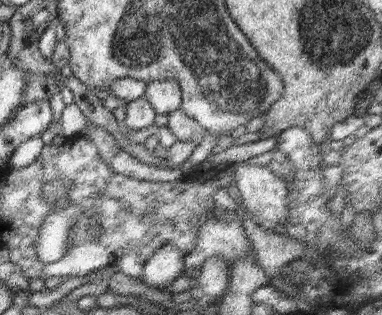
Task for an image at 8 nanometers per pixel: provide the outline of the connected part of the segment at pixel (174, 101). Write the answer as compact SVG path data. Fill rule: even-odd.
M154 80L146 82L144 98L158 114L169 115L181 108L182 90L176 80Z

